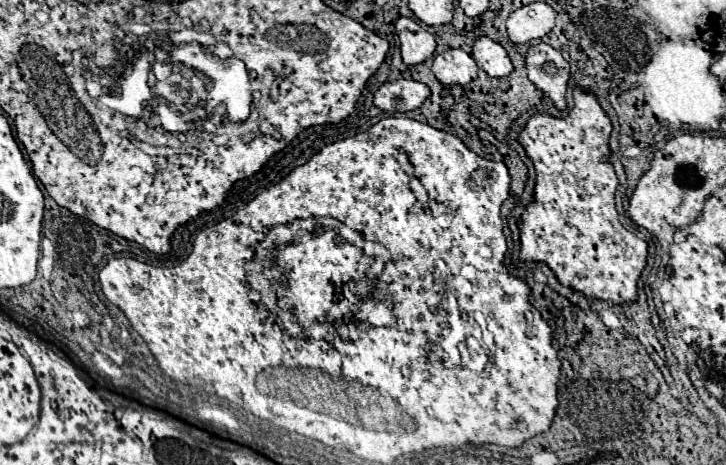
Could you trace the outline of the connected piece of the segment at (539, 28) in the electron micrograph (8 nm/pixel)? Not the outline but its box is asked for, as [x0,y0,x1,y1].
[506,1,556,45]

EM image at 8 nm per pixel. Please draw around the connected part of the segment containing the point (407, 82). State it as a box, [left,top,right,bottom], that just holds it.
[374,79,430,113]

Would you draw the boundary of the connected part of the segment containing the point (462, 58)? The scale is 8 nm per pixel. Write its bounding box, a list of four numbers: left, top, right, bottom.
[432,49,478,85]

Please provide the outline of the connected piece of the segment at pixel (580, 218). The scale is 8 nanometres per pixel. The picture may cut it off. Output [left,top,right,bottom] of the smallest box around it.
[520,87,648,303]

